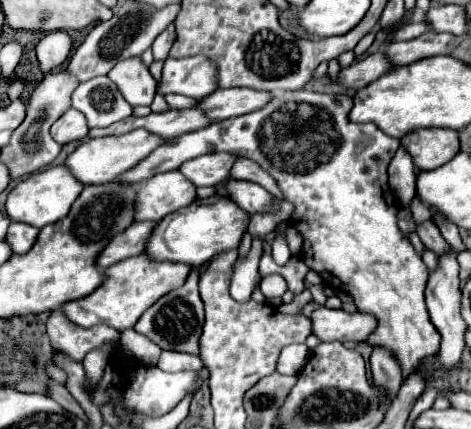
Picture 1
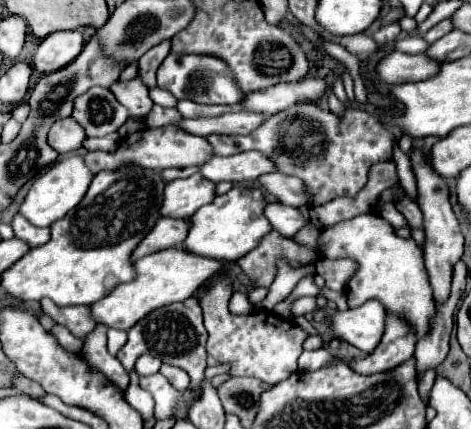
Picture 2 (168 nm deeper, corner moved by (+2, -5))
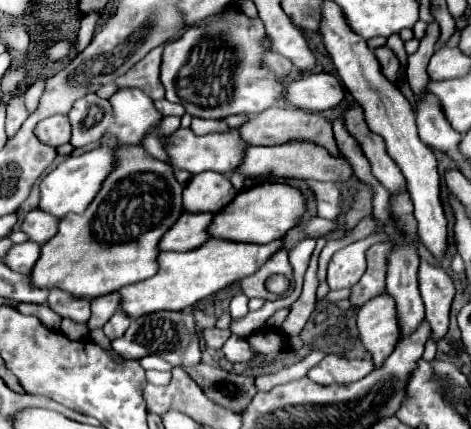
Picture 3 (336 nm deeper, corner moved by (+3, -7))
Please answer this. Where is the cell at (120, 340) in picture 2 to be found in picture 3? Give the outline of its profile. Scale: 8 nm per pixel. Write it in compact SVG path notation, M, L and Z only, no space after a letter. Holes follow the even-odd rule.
M118 310L118 312L104 324L104 332L106 332L106 336L108 336L110 340L116 340L116 338L124 336L124 332L126 332L128 326L130 326L130 322L132 322L132 318L130 318L128 314L124 314L124 312Z

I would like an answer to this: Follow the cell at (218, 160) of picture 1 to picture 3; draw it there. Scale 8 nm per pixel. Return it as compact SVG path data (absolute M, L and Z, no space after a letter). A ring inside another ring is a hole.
M292 140L280 146L250 146L246 150L246 160L238 168L246 176L266 178L302 178L302 180L322 180L322 182L348 182L352 166L342 156L332 156L324 146L312 142Z

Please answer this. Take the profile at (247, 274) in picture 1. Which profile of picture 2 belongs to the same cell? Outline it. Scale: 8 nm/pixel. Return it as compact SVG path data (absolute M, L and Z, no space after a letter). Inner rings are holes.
M235 292L235 294L231 296L229 310L231 310L233 314L249 314L249 312L253 312L253 304L247 300L247 294L245 294L245 292Z

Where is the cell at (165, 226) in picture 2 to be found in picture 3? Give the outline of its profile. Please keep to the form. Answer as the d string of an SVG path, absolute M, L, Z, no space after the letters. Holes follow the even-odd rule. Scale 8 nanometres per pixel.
M184 212L180 220L164 234L160 242L160 250L174 250L174 252L190 252L200 248L200 244L208 242L212 238L208 234L208 226L212 222L214 214L212 212L202 212L202 214L192 214Z

